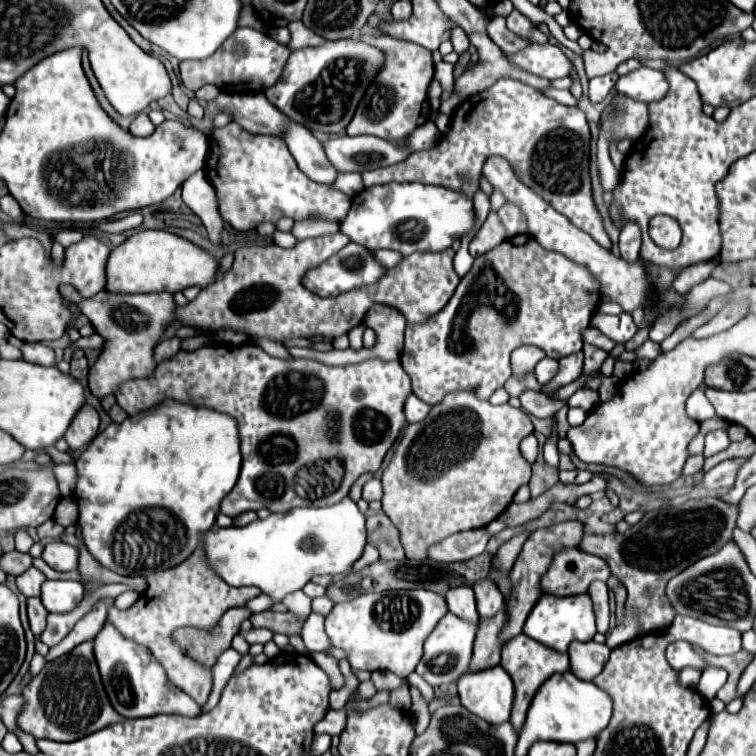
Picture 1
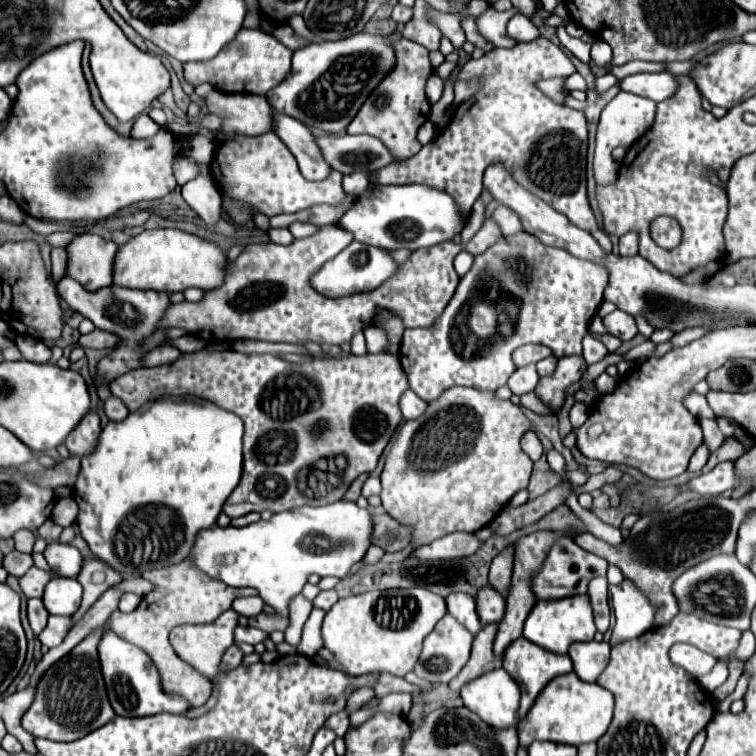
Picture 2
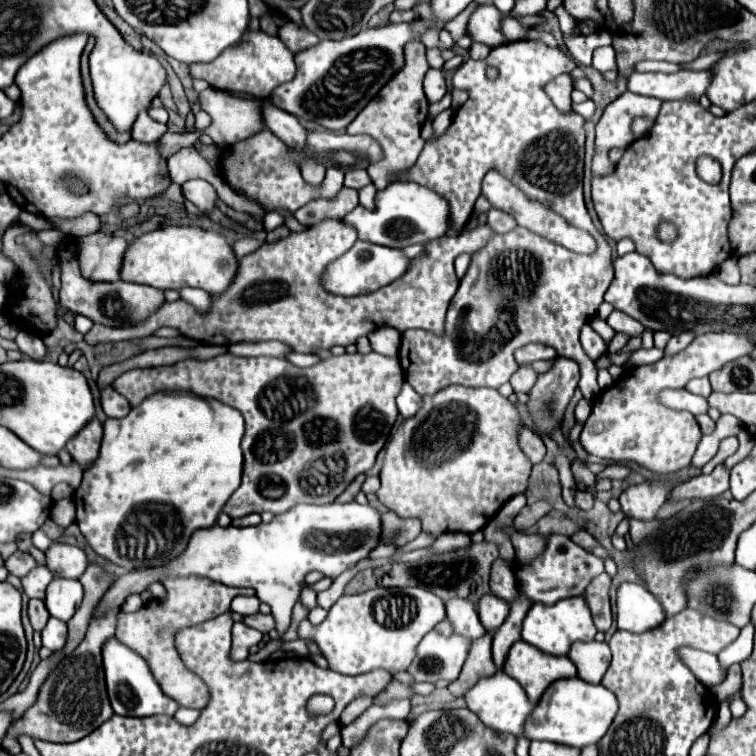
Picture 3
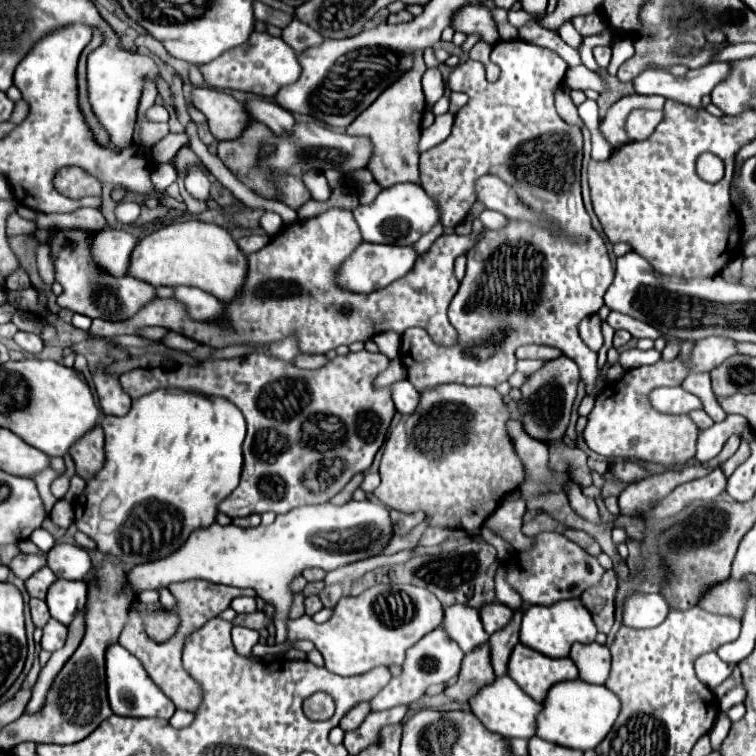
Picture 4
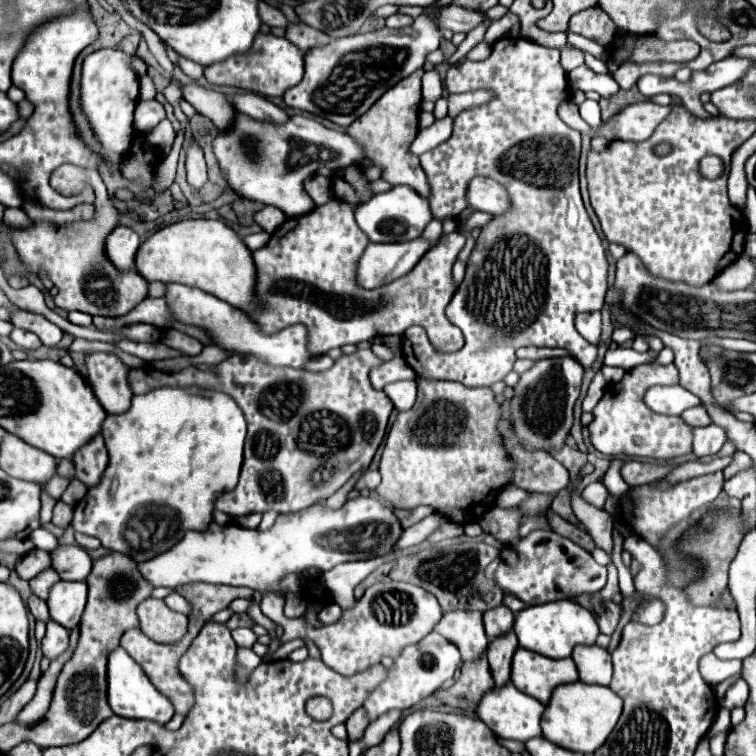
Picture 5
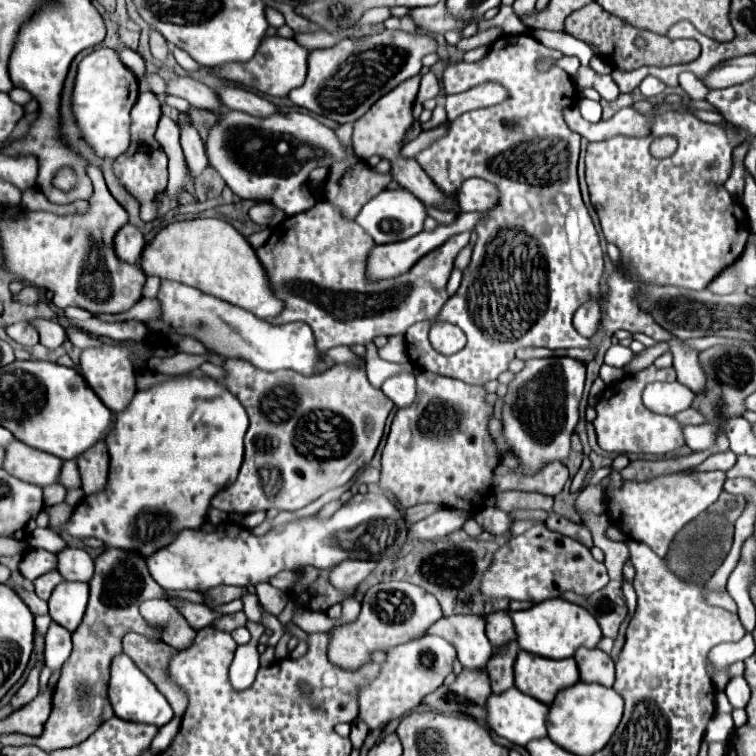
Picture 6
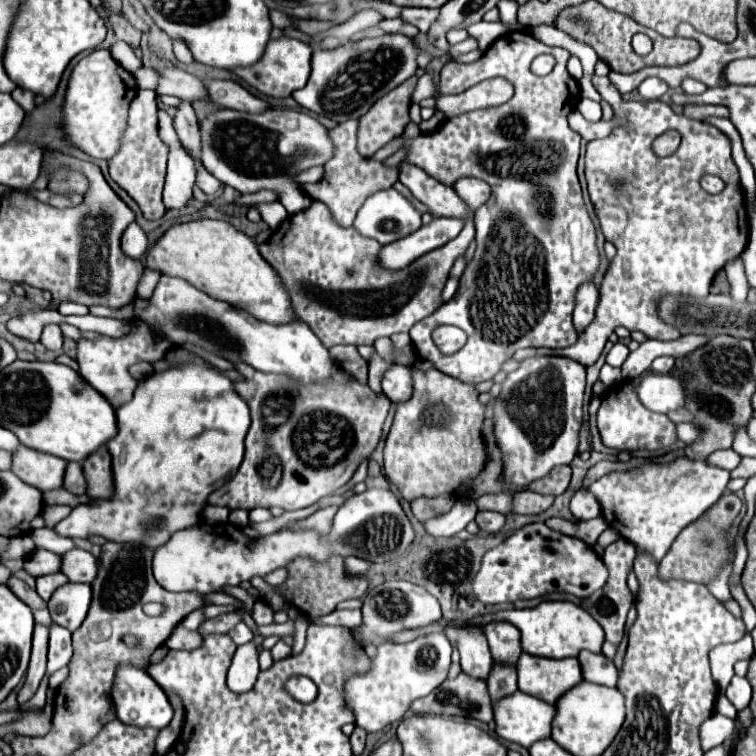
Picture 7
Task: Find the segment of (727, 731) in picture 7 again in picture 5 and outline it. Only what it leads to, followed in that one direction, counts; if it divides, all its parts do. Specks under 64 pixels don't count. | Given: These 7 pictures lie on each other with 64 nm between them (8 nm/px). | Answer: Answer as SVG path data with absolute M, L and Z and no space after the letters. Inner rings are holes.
M720 710L714 724L712 724L712 728L710 728L710 732L708 732L708 736L714 736L716 732L722 732L722 730L728 730L728 728L730 728L730 712Z

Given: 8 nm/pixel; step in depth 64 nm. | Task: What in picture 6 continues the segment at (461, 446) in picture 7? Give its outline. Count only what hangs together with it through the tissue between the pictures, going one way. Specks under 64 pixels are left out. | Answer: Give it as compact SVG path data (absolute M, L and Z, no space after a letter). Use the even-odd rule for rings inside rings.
M420 372L418 394L412 406L400 408L394 416L386 446L382 450L382 476L380 488L390 492L400 506L408 508L420 502L446 504L446 508L460 508L476 516L484 508L484 500L492 494L494 470L500 464L498 448L488 432L488 422L494 414L494 406L486 400L486 390L482 386L470 386L454 378L444 378L432 372Z

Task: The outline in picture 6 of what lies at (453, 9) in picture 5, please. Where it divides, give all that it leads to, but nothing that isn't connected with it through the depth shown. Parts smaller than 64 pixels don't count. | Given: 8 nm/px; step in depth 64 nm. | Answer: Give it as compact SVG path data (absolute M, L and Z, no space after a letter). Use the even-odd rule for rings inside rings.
M446 4L426 6L426 8L412 8L410 14L418 28L432 32L432 34L444 34L448 30L464 30L468 24L460 24L456 16L448 16Z

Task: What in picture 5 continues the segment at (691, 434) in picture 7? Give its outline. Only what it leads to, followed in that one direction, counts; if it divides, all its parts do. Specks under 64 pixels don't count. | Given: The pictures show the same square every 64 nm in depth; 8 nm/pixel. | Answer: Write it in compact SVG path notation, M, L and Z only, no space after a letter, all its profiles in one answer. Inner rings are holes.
M710 424L704 428L694 428L694 454L698 458L714 456L720 452L720 448L726 440L728 440L728 436L722 426Z

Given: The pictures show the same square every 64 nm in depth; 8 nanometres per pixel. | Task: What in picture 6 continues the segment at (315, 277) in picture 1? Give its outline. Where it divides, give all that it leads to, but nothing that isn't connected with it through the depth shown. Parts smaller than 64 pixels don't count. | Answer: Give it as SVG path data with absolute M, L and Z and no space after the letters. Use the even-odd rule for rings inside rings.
M478 212L458 214L458 218L456 218L454 224L450 224L450 226L440 224L434 232L420 232L420 234L416 234L416 236L404 240L404 242L392 242L392 244L380 244L380 246L376 244L376 246L372 248L372 252L368 254L368 260L366 260L366 276L368 276L368 280L370 280L370 282L380 282L380 280L388 280L388 278L392 278L392 276L400 276L400 274L408 272L424 254L428 254L428 252L434 250L436 246L444 244L450 236L460 234L460 232L472 232L472 230L476 228L478 220L480 220L480 214L478 214Z

